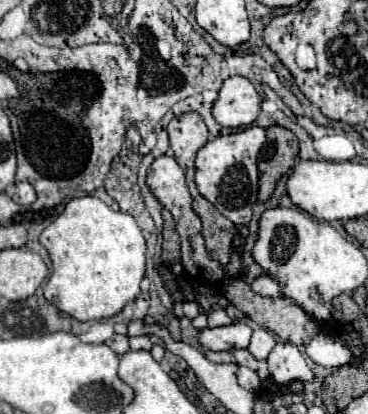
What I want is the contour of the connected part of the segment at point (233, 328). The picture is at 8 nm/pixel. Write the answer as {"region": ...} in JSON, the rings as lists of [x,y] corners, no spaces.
{"region":[[[232,322],[217,328],[204,328],[198,332],[198,342],[208,350],[248,348],[253,330],[242,322]]]}

